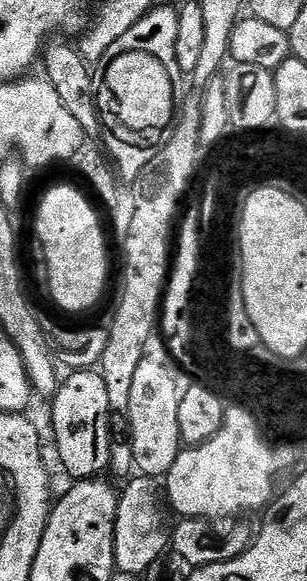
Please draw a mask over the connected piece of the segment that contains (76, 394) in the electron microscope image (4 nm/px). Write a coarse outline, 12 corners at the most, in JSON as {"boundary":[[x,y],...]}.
{"boundary":[[74,370],[52,397],[61,461],[76,481],[110,467],[101,371]]}

